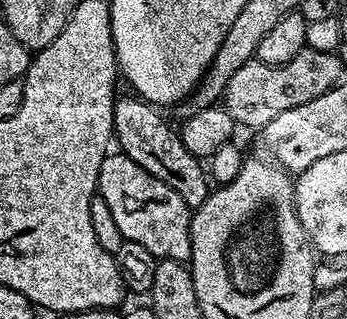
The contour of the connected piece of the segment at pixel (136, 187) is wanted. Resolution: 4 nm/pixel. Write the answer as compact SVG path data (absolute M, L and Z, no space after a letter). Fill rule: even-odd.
M122 152L108 153L101 164L97 194L113 212L121 236L128 242L149 248L157 259L186 263L191 257L191 216L193 210L169 186L157 180Z

